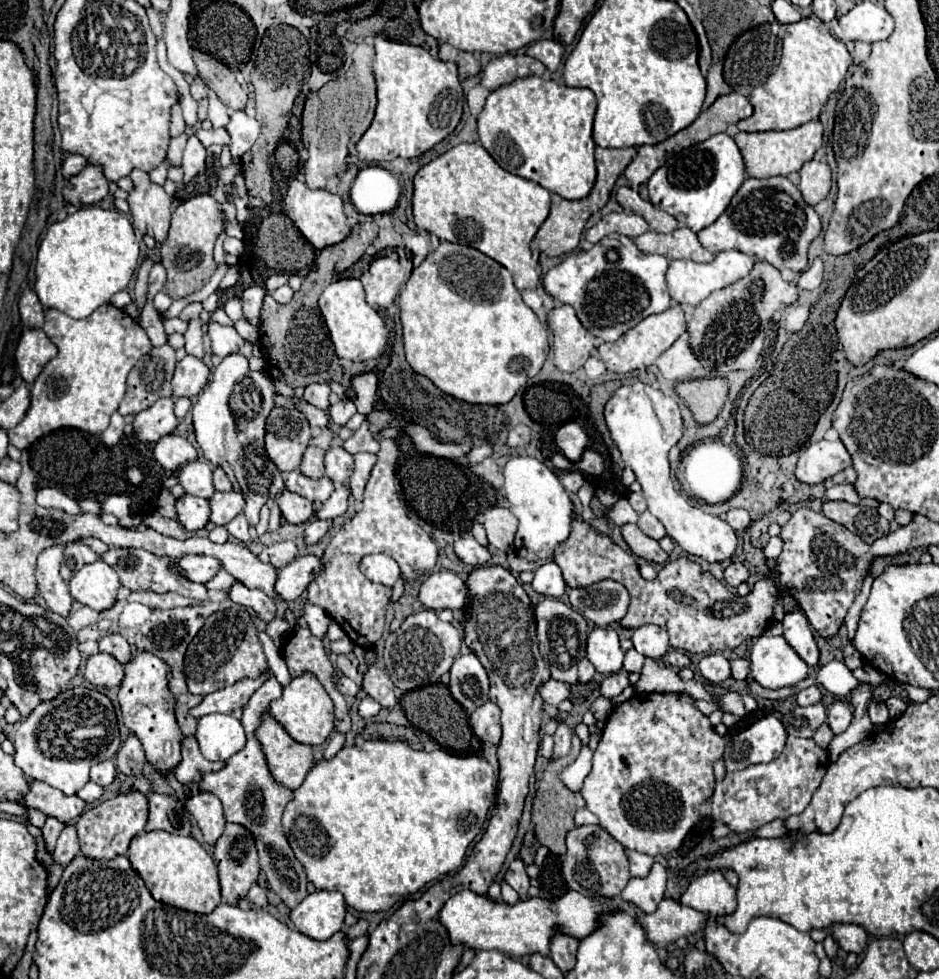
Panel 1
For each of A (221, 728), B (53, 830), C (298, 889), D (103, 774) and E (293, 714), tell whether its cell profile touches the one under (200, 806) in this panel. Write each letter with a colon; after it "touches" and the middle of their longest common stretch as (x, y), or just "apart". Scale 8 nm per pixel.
A: apart
B: apart
C: touches (211, 793)
D: apart
E: apart

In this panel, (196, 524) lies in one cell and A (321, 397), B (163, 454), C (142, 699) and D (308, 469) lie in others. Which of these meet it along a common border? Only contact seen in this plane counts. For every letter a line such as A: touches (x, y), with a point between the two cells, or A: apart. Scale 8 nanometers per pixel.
A: apart
B: apart
C: apart
D: apart

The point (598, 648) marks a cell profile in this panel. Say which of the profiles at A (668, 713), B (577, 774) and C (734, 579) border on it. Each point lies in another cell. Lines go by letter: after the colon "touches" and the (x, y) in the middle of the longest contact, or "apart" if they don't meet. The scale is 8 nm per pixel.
A: apart
B: apart
C: apart

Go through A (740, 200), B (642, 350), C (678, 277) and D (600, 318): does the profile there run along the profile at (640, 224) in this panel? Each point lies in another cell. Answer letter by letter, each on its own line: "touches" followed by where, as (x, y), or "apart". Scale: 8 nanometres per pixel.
A: apart
B: apart
C: apart
D: touches (612, 233)

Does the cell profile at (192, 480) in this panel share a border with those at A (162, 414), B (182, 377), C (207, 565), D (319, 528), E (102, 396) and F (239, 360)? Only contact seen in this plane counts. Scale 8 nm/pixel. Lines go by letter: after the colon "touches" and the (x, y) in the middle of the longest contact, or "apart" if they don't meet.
A: apart
B: apart
C: apart
D: apart
E: apart
F: touches (207, 460)

